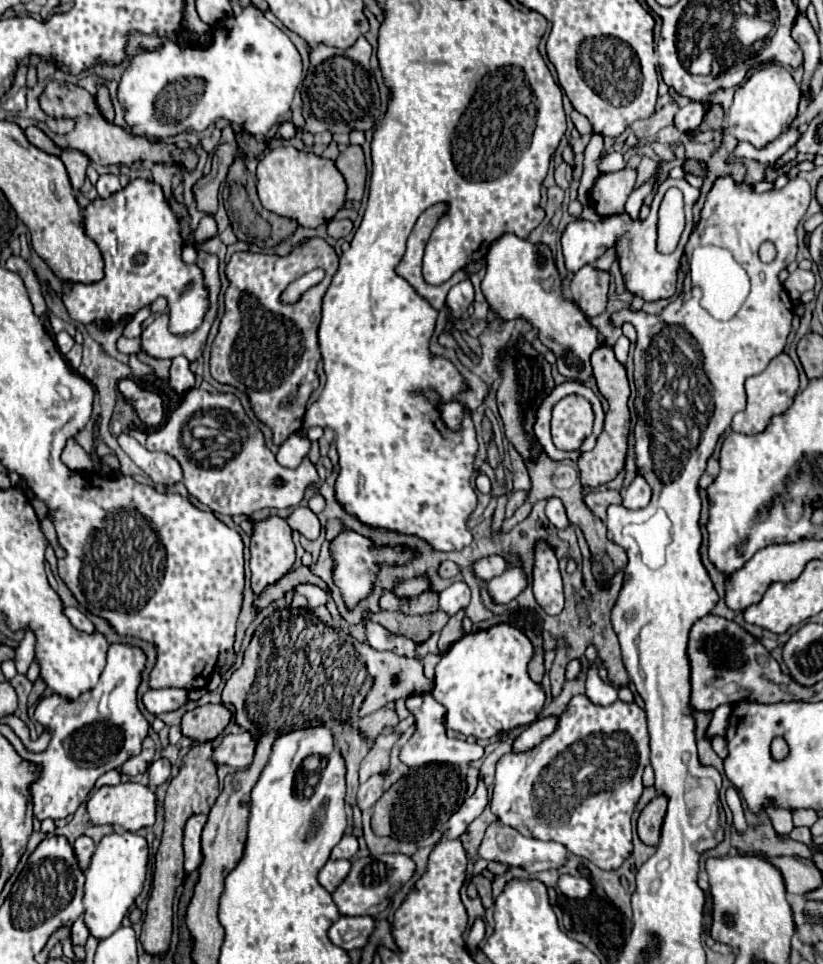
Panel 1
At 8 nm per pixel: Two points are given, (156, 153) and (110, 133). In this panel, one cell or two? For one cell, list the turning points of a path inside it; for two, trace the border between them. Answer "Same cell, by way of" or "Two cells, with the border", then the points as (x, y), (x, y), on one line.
Same cell, by way of (133, 148)

